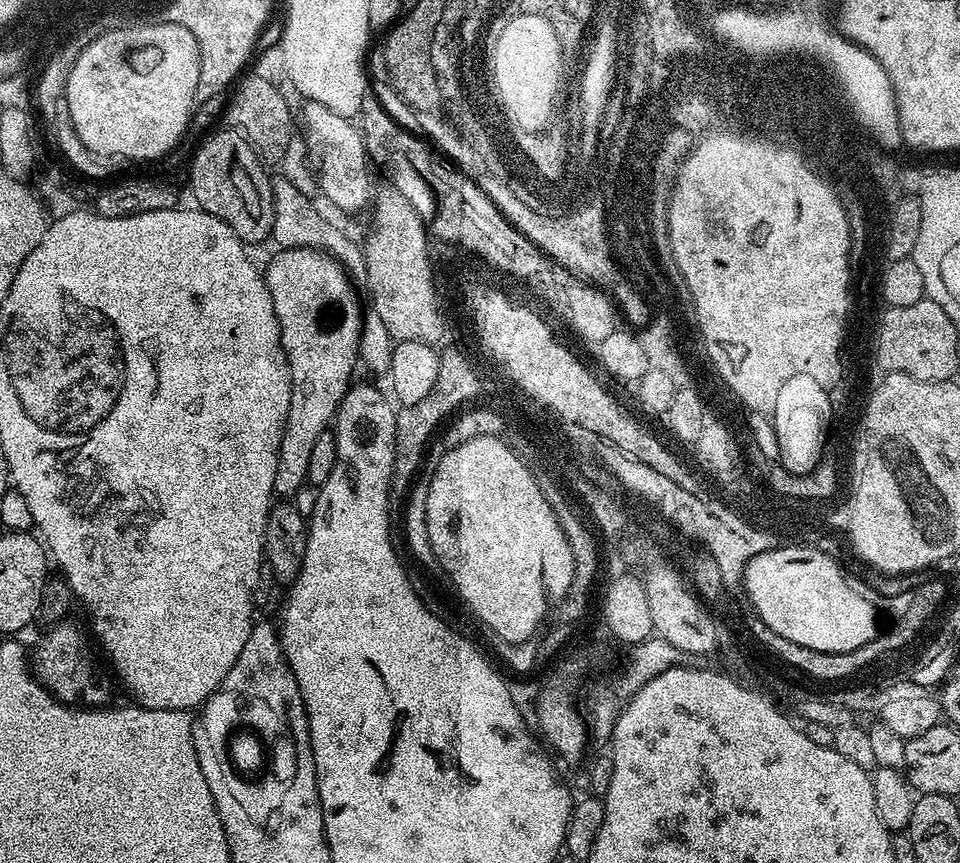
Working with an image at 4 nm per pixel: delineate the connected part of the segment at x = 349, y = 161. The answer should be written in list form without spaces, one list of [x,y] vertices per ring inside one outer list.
[[[314,100],[304,104],[303,139],[308,146],[308,159],[314,169],[319,191],[336,208],[344,212],[360,212],[369,207],[374,196],[372,180],[368,177],[370,167],[364,134],[351,119],[334,114],[326,106]]]

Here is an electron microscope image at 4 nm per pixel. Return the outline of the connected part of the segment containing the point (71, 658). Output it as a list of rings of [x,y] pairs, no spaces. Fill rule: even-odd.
[[[68,623],[53,624],[45,631],[48,633],[37,642],[36,649],[31,649],[30,667],[36,679],[63,704],[81,708],[105,707],[112,696],[109,673],[106,668],[104,673],[103,666],[96,661],[96,656],[88,645],[86,632],[84,637],[84,632],[78,625]]]

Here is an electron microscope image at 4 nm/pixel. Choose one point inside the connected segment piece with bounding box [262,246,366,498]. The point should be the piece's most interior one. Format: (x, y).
(319, 315)

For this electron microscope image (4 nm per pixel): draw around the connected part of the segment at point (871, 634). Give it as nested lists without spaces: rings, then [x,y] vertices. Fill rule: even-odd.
[[[809,547],[773,548],[769,552],[760,552],[744,566],[743,591],[748,592],[747,603],[754,609],[755,615],[775,636],[790,638],[803,648],[819,652],[849,652],[866,646],[878,635],[876,628],[876,612],[872,604],[864,596],[859,596],[850,585],[844,581],[845,573],[835,572],[831,566],[826,566],[823,558],[818,558]]]

